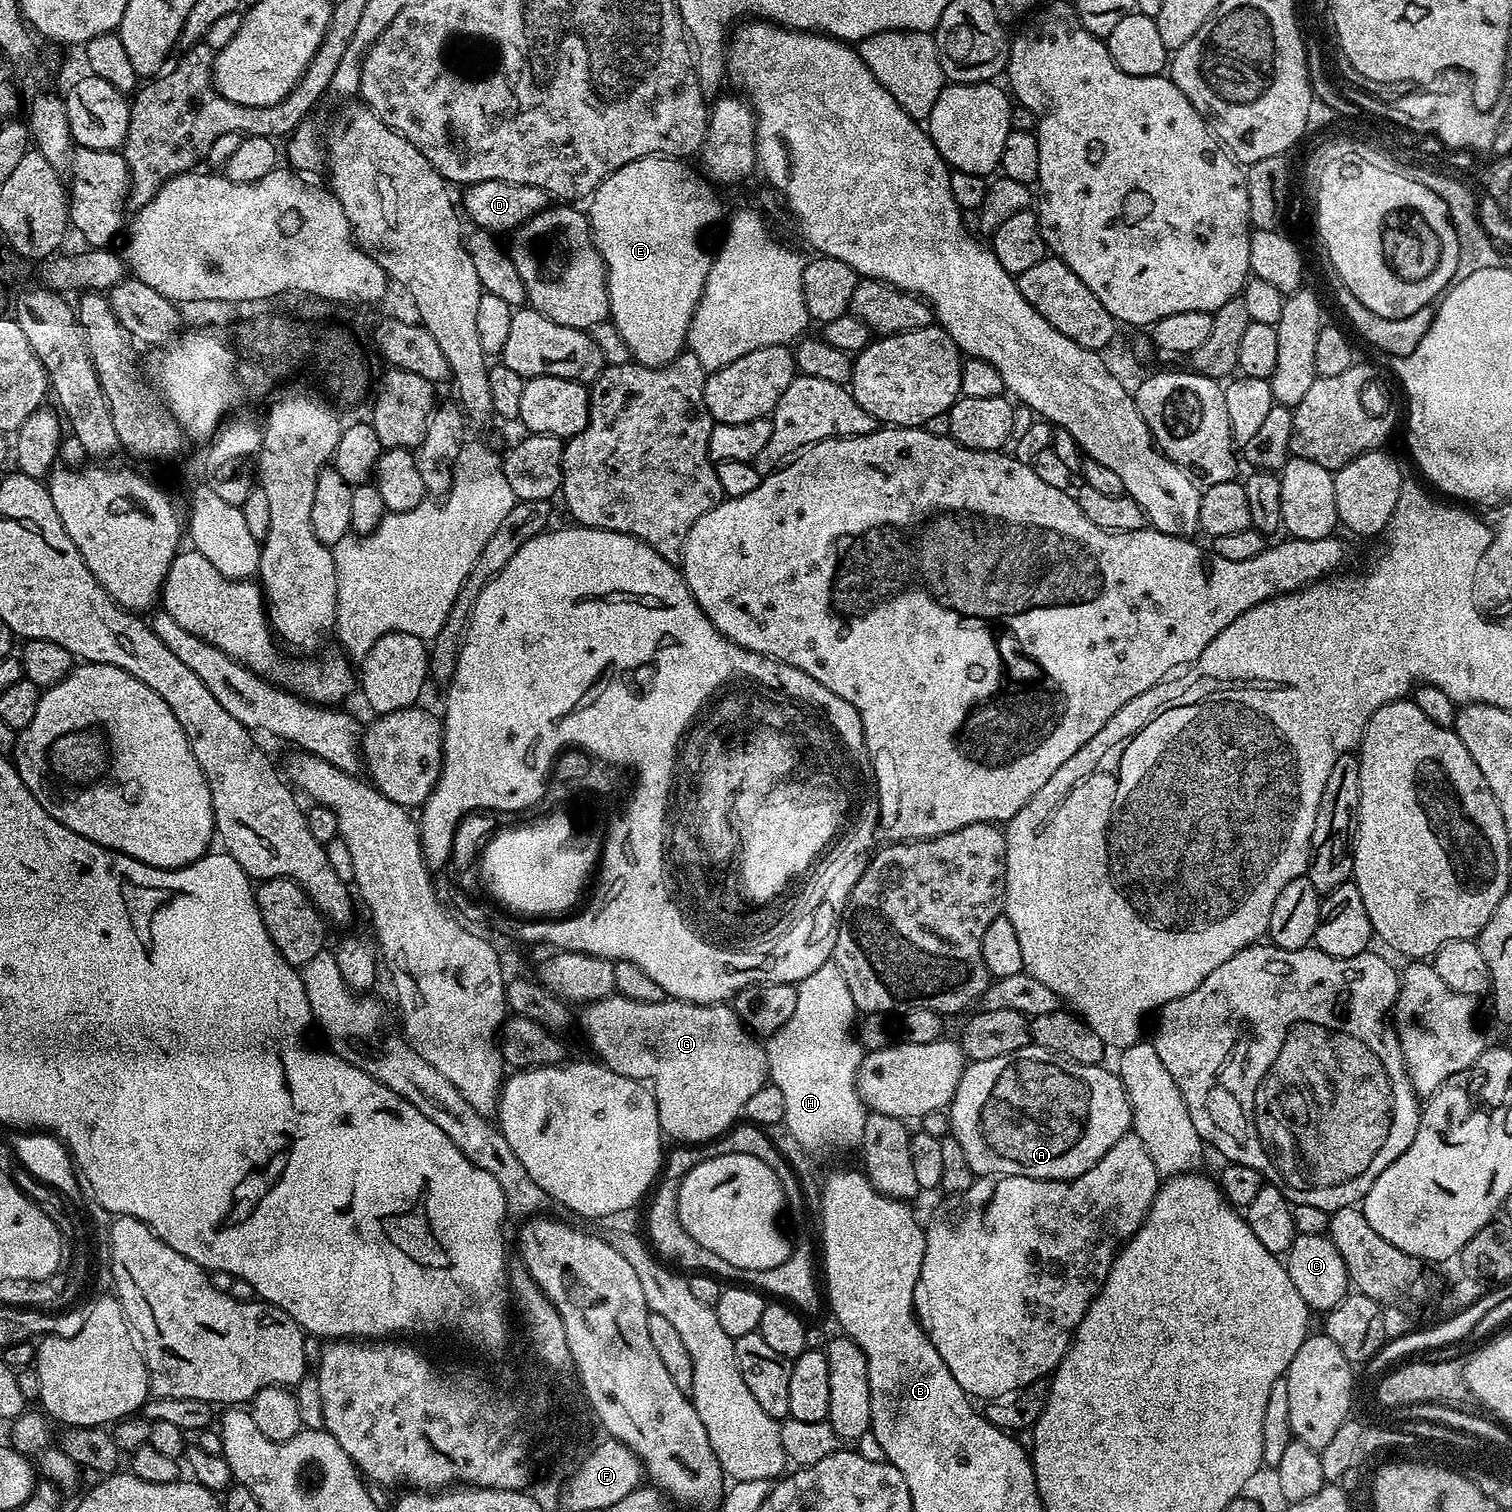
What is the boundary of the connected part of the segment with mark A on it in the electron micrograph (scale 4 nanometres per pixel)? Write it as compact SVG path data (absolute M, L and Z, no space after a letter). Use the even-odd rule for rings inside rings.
M1031 1042L1022 1050L1014 1050L1014 1054L1002 1054L1002 1058L971 1061L964 1069L958 1082L958 1090L947 1109L948 1117L952 1120L950 1135L958 1142L958 1146L962 1146L962 1151L966 1153L966 1162L970 1162L970 1170L980 1178L1023 1178L1061 1182L1071 1182L1086 1174L1086 1170L1094 1167L1106 1154L1106 1150L1110 1150L1110 1146L1114 1146L1114 1142L1118 1142L1123 1136L1129 1135L1132 1128L1131 1104L1123 1083L1111 1067L1110 1069L1104 1067L1100 1064L1076 1064L1073 1060L1055 1056L1050 1050L1039 1048L1037 1044Z

